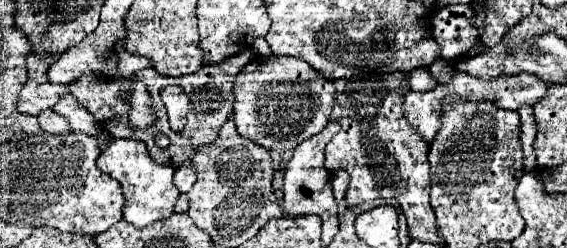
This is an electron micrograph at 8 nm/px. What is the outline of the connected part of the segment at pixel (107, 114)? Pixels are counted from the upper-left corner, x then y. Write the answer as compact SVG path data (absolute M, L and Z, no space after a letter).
M92 74L92 78L78 78L76 82L70 82L70 92L102 124L108 124L112 118L118 118L118 116L122 120L128 118L128 108L124 110L124 102L122 102L122 96L126 96L126 94L122 94L122 88L128 88L128 86L124 86L124 82L120 81L120 78L118 78L118 82L100 82L100 78L94 78L94 74Z

